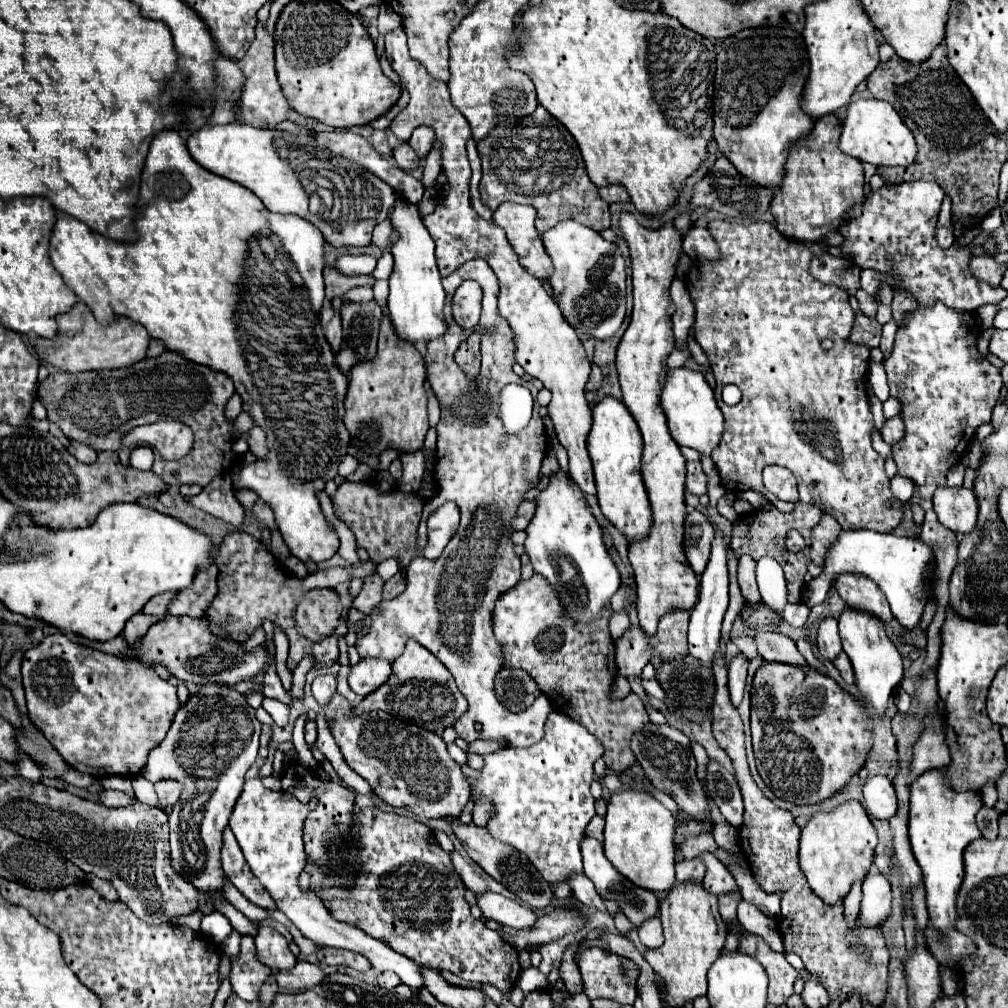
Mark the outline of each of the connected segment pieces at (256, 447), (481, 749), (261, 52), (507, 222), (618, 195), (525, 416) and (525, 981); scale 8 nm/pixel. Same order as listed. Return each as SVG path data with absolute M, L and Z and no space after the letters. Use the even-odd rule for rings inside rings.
M252 427L250 429L250 435L248 435L248 447L250 451L256 455L256 457L266 457L268 449L266 449L266 435L260 427Z
M474 741L468 745L468 753L478 753L478 755L488 755L488 753L494 753L496 749L500 749L502 743L496 743L496 741Z
M264 23L256 25L256 39L250 45L246 57L242 61L236 61L238 67L242 69L244 77L246 77L246 85L242 91L242 103L240 103L240 117L242 123L246 125L254 125L254 127L276 127L278 123L286 121L286 115L290 111L290 105L280 89L280 83L276 79L276 69L274 69L274 45L272 45L272 37L268 35L268 31L264 29Z
M504 203L494 211L494 223L506 231L506 237L522 261L522 267L530 271L530 275L538 277L538 281L548 281L552 269L550 257L546 255L540 233L534 227L536 211L530 205Z
M620 185L600 187L600 195L602 195L602 199L606 199L608 203L628 203L628 201L630 201L626 189L620 187Z
M507 385L500 393L500 414L508 434L524 429L532 417L532 395L522 385Z
M528 967L528 969L522 971L520 981L518 981L516 987L518 987L518 989L524 993L524 997L526 997L528 993L532 993L532 991L536 991L536 989L546 989L546 987L548 987L548 977L546 977L544 973L540 973L538 969Z

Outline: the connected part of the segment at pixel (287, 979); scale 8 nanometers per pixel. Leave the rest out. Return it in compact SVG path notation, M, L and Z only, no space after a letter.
M298 961L292 969L276 971L276 983L292 991L312 989L322 981L322 977L324 977L324 971L320 969L320 965L312 965L306 961Z

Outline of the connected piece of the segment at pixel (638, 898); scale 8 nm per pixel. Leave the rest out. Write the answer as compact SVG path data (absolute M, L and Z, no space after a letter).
M584 837L584 839L582 839L582 863L584 863L584 875L596 885L598 893L600 893L600 895L604 893L606 899L608 899L608 897L610 897L610 899L616 899L616 901L620 903L622 913L624 913L636 927L638 927L642 921L658 915L658 899L656 899L656 895L650 893L650 891L646 891L646 889L636 887L636 885L630 883L626 877L622 877L622 875L608 863L600 841L596 841L596 839L592 839L592 837Z

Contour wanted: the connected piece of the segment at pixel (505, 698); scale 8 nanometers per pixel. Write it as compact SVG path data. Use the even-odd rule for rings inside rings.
M504 667L496 675L496 697L508 711L514 713L524 711L534 703L538 695L540 695L538 685L534 685L534 679L522 669Z

